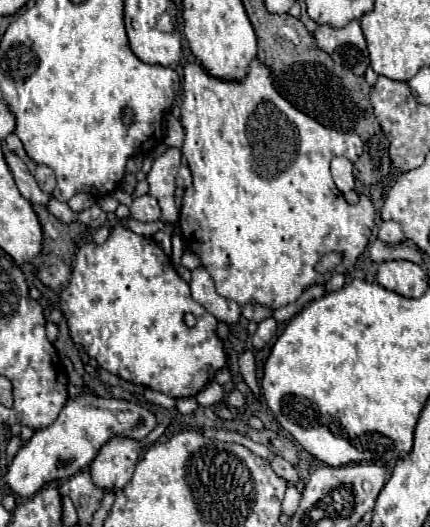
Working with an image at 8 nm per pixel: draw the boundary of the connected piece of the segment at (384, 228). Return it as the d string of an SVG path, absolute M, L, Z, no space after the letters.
M393 220L389 222L381 222L379 226L379 240L385 242L385 244L399 244L405 240L405 234L401 230L401 226Z

